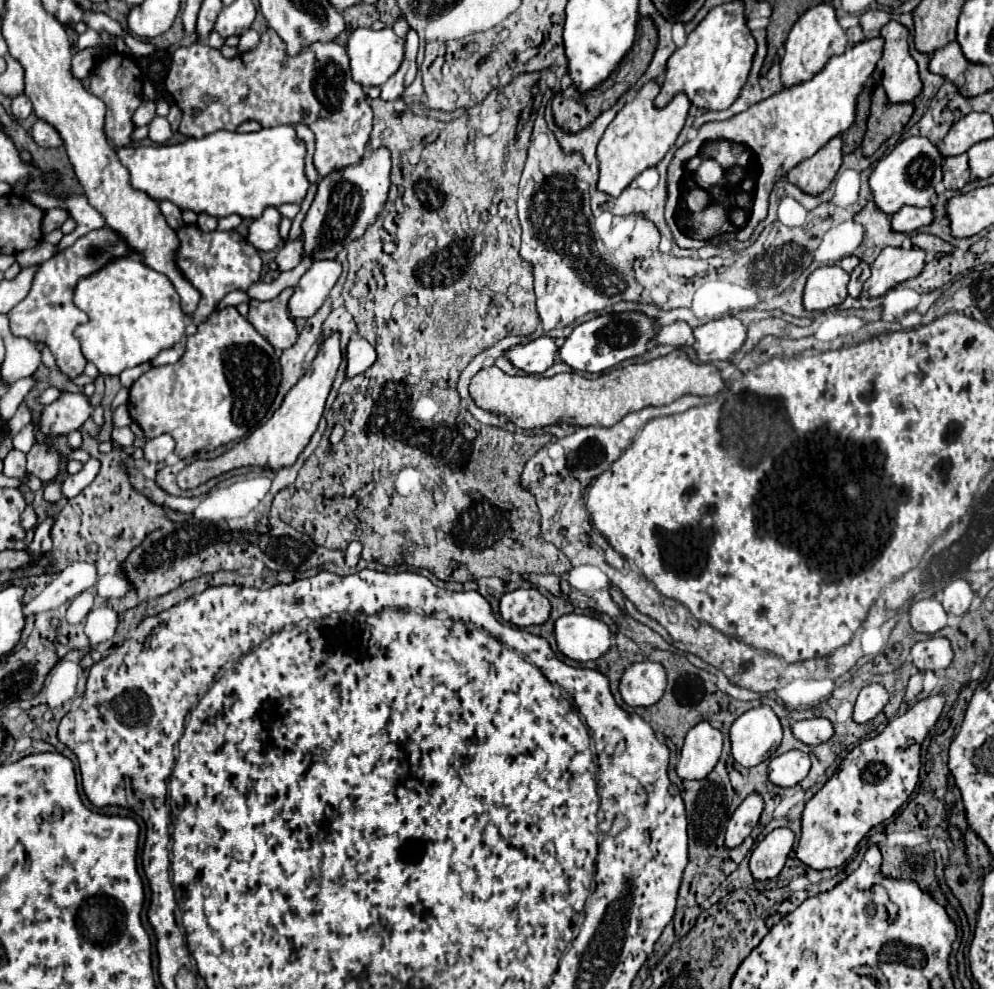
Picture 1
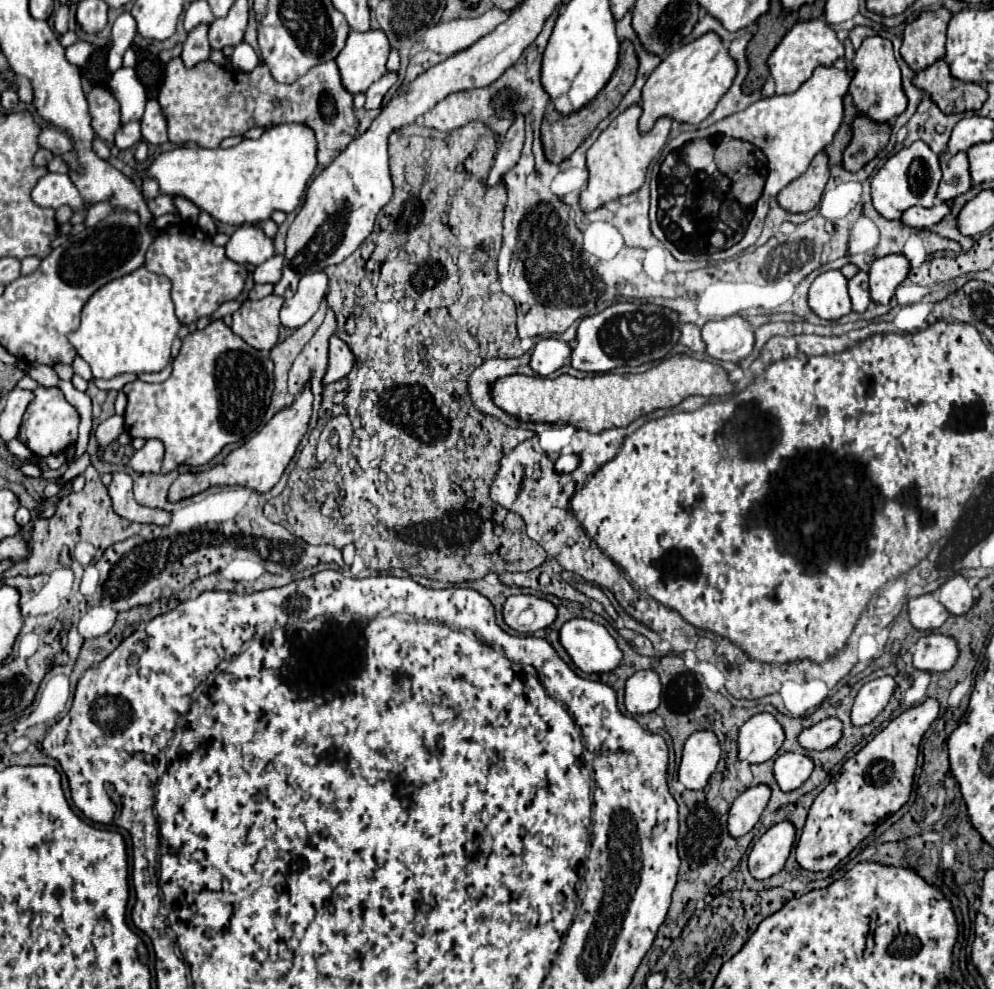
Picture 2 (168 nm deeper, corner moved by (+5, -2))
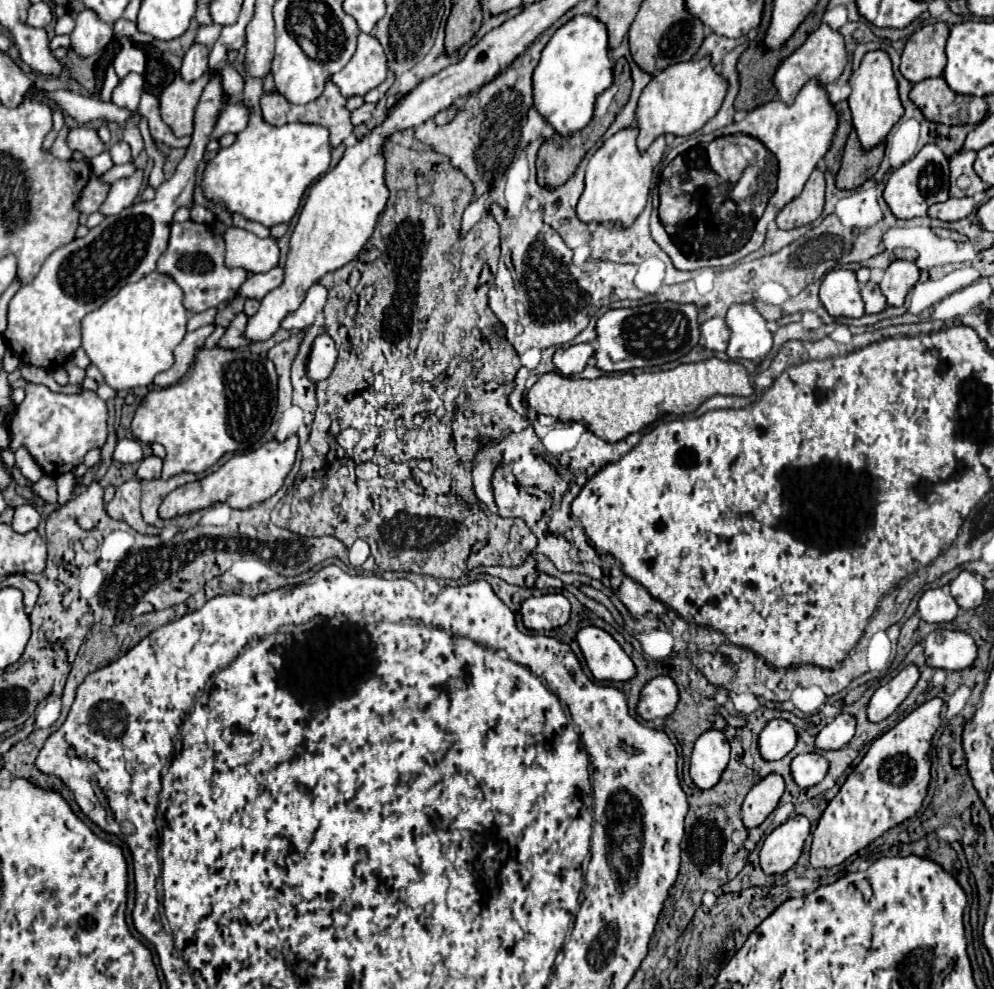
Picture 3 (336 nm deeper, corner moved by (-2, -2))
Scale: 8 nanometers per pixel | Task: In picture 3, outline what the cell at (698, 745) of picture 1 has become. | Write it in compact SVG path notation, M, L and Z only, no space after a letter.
M706 731L698 737L690 757L690 777L700 789L710 789L718 783L730 759L730 745L720 731Z

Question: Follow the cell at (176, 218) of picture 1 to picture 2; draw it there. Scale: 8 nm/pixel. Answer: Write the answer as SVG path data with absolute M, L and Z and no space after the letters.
M146 177L142 181L141 190L148 199L153 199L159 195L159 185L155 179Z

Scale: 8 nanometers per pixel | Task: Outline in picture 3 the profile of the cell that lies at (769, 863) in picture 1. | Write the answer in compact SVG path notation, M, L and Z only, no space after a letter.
M796 815L778 825L760 849L760 865L766 875L786 873L800 857L804 839L810 835L810 823L804 815Z

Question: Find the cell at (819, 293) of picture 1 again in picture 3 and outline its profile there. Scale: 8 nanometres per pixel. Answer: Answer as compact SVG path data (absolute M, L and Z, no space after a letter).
M830 271L820 285L820 301L830 317L862 317L864 301L854 271Z

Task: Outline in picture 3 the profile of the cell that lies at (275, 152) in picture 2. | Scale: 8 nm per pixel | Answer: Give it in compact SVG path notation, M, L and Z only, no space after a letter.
M246 77L244 105L250 109L248 127L238 133L232 147L220 149L218 155L206 163L200 187L206 199L222 205L226 211L272 227L276 223L288 223L296 215L308 185L328 171L332 147L328 143L328 131L320 125L292 123L272 127L264 123L258 107L260 91L262 79Z

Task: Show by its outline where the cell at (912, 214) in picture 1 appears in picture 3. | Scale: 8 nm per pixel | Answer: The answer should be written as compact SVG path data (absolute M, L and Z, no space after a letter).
M962 197L962 199L948 199L944 203L936 203L932 207L928 207L928 215L932 219L940 219L940 221L960 221L966 215L970 215L976 207L976 201L972 197Z

